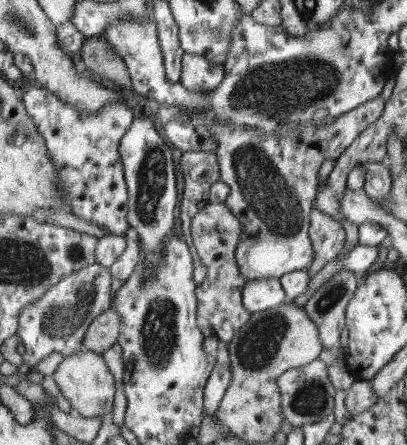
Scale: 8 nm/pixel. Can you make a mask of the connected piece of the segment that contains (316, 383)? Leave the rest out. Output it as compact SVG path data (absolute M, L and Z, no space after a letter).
M317 359L305 366L290 369L278 379L278 383L281 388L281 408L285 411L286 420L293 427L320 422L332 414L336 387L332 385L329 366L322 360Z

